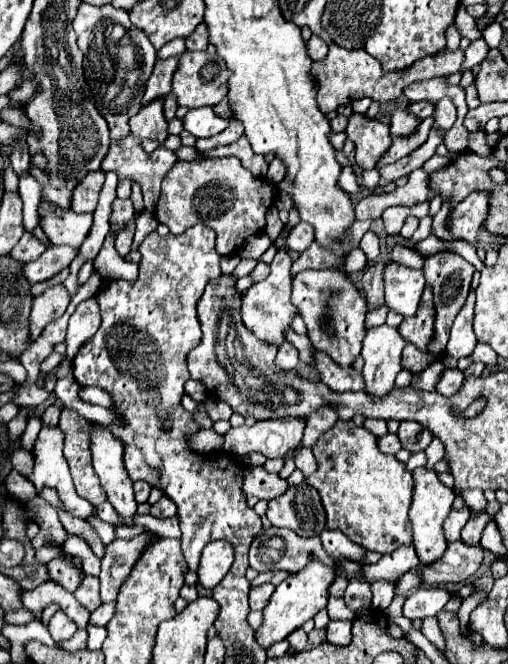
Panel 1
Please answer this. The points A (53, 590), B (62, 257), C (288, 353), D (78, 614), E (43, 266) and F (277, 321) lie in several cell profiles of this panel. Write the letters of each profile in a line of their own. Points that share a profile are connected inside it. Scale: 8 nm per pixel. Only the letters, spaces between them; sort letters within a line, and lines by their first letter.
A D
B E
C
F

